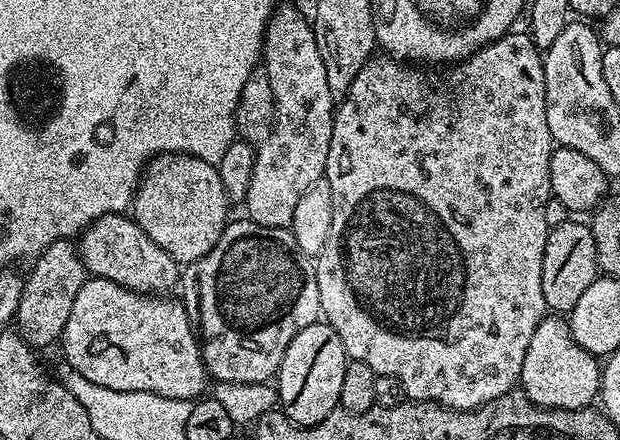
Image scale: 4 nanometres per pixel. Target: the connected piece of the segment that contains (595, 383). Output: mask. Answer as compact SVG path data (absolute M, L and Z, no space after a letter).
M547 314L536 325L532 341L528 341L528 353L524 353L520 390L537 407L579 411L591 406L599 398L602 386L602 368L599 360L588 349L580 349L570 332L569 322L557 314Z

